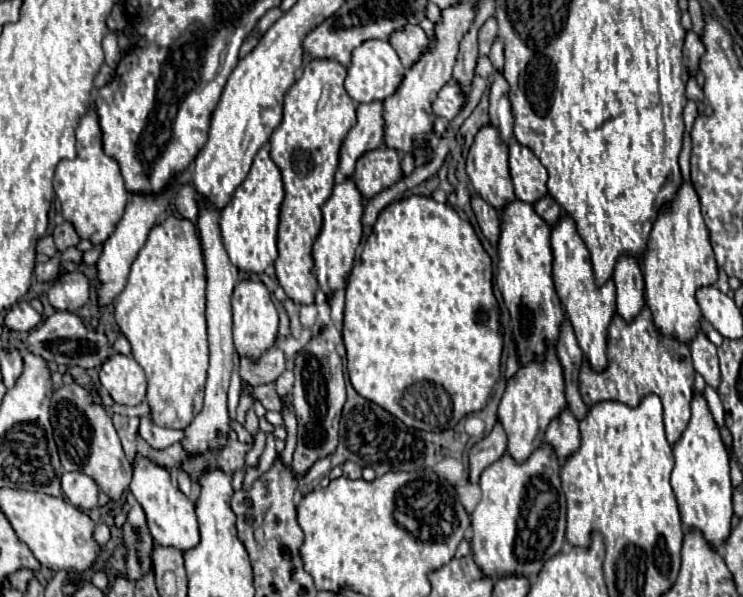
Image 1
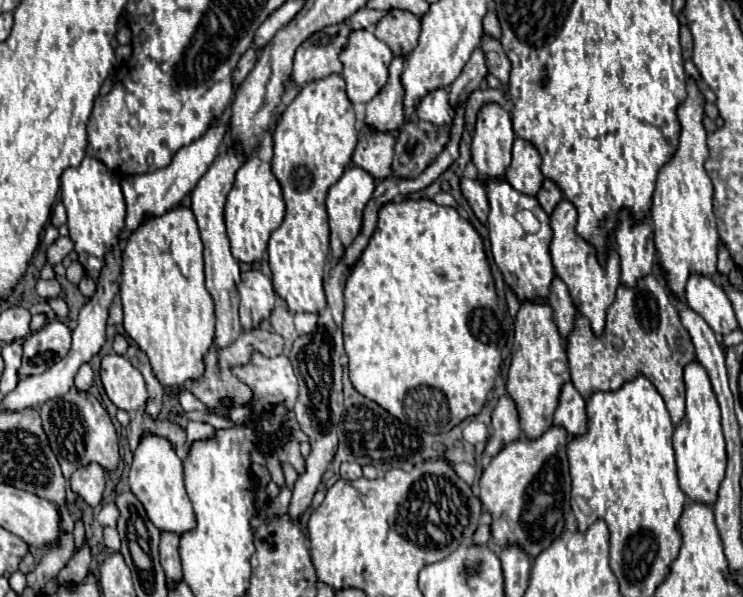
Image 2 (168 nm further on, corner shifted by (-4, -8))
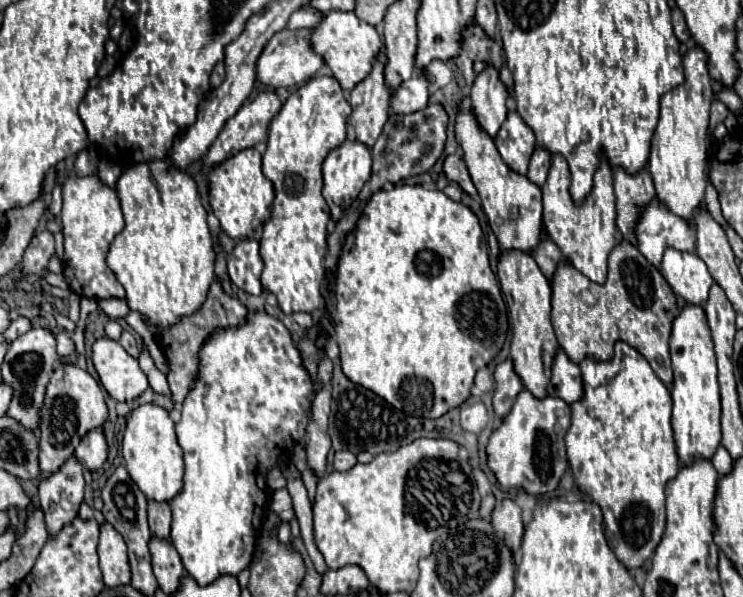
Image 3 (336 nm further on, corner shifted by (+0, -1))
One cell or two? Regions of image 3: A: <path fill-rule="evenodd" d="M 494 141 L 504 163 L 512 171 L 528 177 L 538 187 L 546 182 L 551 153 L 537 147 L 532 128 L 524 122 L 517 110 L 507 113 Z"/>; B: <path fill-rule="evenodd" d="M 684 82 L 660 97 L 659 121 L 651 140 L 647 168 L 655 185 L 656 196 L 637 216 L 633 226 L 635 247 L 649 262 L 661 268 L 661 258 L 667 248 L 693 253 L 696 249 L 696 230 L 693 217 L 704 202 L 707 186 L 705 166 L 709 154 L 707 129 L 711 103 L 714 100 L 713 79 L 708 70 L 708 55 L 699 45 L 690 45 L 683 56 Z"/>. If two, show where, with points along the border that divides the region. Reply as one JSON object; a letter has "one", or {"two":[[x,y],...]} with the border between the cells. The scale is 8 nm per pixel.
{"A":{"two":[[536,145],[530,155],[525,176]]},"B":{"two":[[656,195],[669,209],[685,217],[692,224]]}}

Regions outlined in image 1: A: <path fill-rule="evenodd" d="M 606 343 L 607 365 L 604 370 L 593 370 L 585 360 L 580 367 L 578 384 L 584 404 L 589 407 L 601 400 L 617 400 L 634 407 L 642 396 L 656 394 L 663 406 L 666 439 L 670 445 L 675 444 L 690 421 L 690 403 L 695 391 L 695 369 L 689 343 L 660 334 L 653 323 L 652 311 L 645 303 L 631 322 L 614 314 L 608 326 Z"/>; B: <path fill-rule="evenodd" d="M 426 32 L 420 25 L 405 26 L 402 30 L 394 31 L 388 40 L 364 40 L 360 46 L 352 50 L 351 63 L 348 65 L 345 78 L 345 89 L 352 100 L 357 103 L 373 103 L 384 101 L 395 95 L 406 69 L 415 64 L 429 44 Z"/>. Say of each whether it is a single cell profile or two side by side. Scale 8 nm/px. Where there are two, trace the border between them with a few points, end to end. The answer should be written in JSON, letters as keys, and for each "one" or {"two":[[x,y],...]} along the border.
{"A":"one","B":{"two":[[387,40],[397,55],[405,69]]}}

